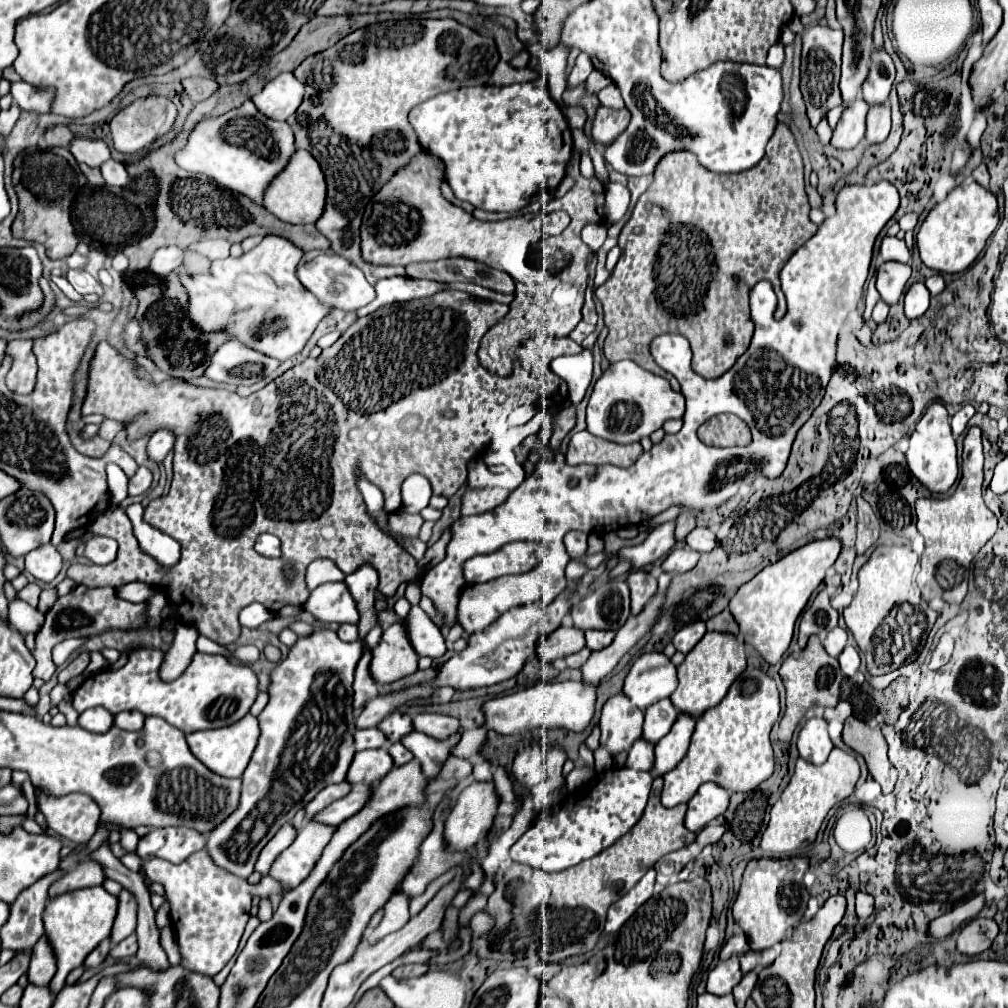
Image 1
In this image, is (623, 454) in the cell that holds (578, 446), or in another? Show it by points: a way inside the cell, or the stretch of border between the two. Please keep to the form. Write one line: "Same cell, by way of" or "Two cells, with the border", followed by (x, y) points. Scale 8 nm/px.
Same cell, by way of (597, 441)

